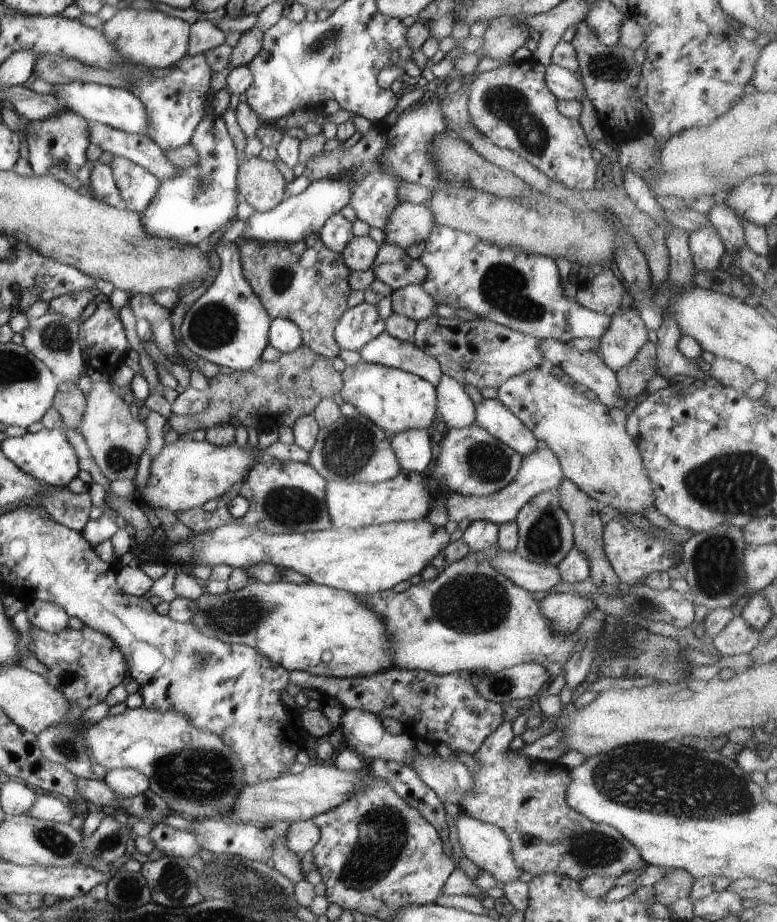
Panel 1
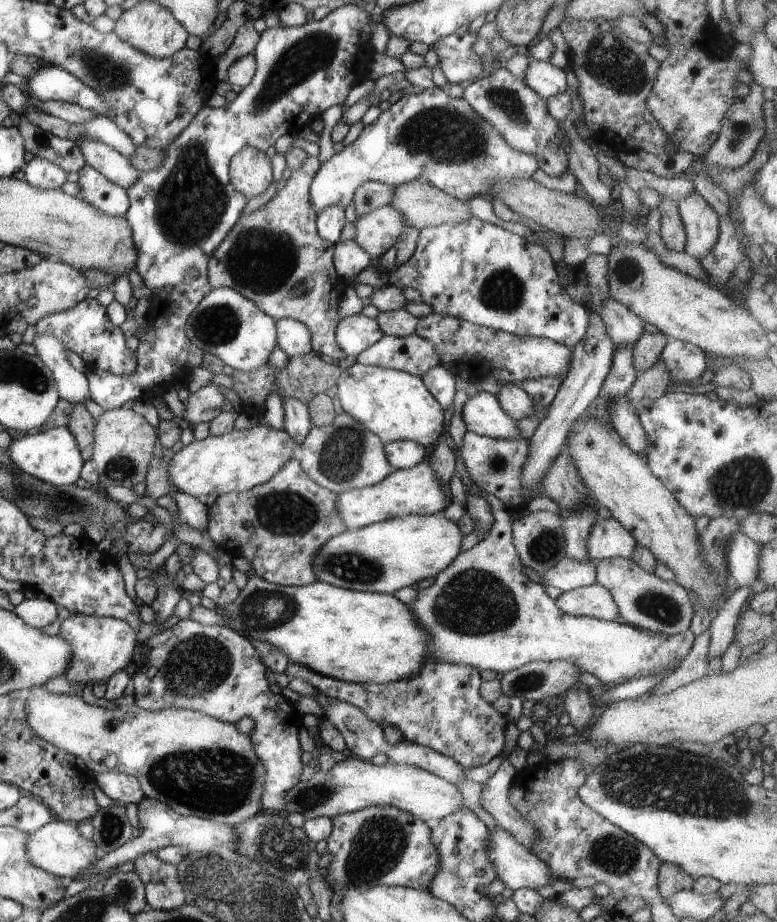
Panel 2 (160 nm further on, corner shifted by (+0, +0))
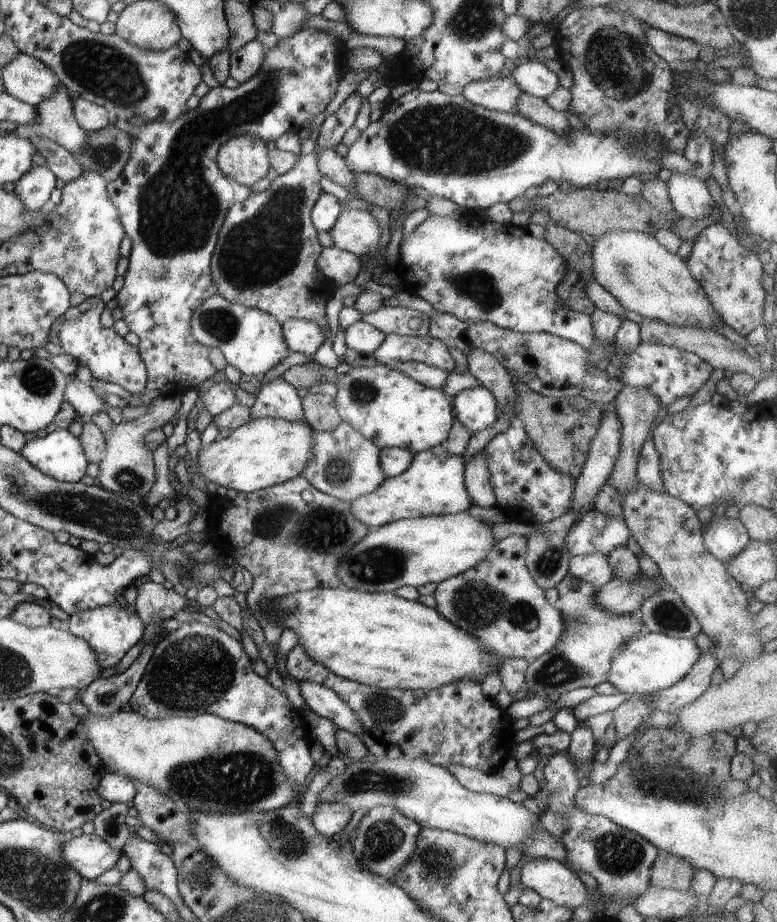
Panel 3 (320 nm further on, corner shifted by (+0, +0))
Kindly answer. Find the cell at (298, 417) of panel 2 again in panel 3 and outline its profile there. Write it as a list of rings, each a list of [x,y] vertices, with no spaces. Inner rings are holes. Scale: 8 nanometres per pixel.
[[[276,377],[266,384],[261,383],[255,403],[251,407],[252,419],[272,417],[304,421],[302,397],[303,394],[282,377]]]

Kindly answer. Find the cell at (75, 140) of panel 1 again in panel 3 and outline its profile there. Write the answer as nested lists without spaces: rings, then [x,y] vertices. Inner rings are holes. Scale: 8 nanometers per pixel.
[[[32,166],[30,172],[18,180],[13,192],[26,210],[40,210],[49,204],[57,179],[48,166]]]

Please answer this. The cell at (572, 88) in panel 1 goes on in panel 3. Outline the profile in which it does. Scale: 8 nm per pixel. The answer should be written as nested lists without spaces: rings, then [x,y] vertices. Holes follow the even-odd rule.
[[[522,59],[513,63],[508,72],[522,93],[543,99],[552,94],[560,85],[560,77],[556,71],[532,59]]]

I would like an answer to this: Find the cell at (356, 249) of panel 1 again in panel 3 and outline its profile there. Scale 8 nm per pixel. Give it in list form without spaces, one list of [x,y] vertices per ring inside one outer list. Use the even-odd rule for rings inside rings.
[[[334,245],[324,247],[317,258],[318,270],[337,287],[355,280],[360,272],[360,266],[359,256]]]

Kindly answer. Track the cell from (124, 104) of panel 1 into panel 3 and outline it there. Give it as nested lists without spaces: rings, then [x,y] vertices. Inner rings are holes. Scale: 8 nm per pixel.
[[[20,53],[1,69],[6,92],[30,106],[38,106],[65,89],[52,68],[28,54]]]

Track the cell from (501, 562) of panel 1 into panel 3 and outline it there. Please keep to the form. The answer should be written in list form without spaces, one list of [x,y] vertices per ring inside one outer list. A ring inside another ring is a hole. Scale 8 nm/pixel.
[[[594,553],[569,558],[569,572],[580,580],[601,587],[615,577],[607,555]]]

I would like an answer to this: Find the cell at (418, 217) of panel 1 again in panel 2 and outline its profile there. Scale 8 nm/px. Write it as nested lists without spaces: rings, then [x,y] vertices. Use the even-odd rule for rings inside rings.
[[[389,205],[382,206],[366,216],[360,216],[355,223],[354,240],[374,261],[382,254],[386,254],[388,248],[392,248],[400,240],[400,234],[406,228],[402,212]]]

